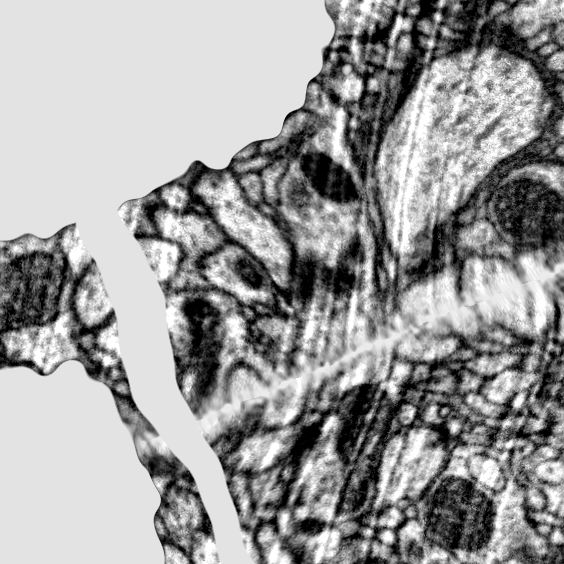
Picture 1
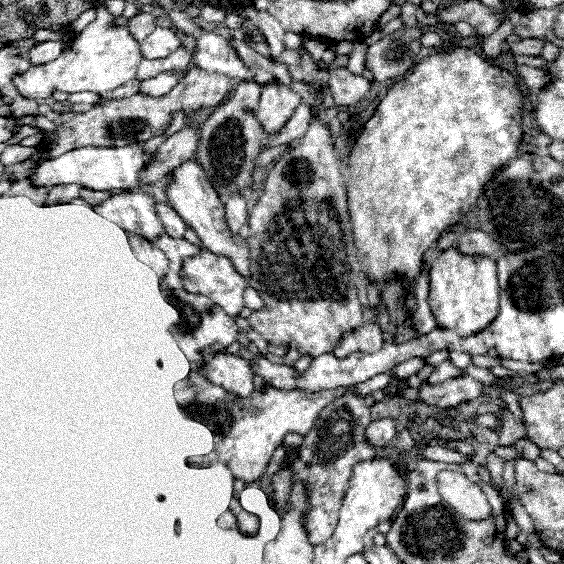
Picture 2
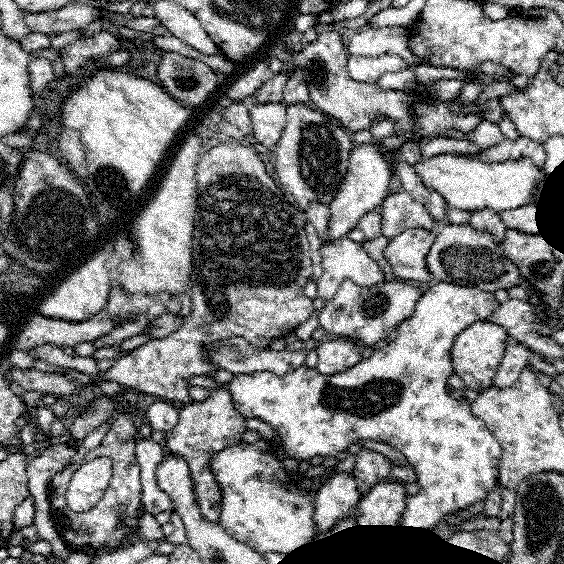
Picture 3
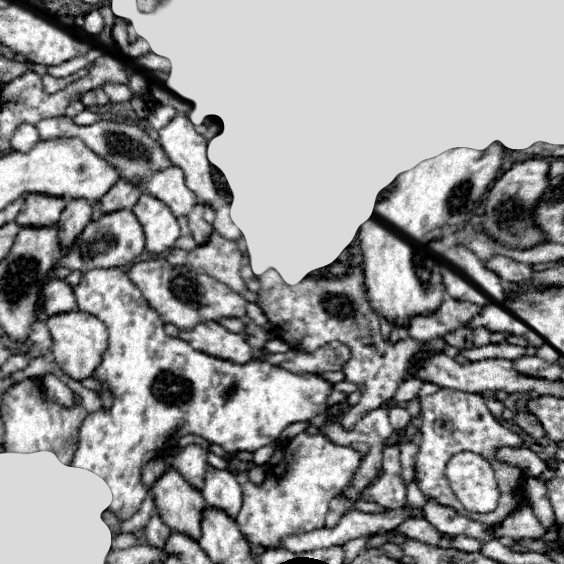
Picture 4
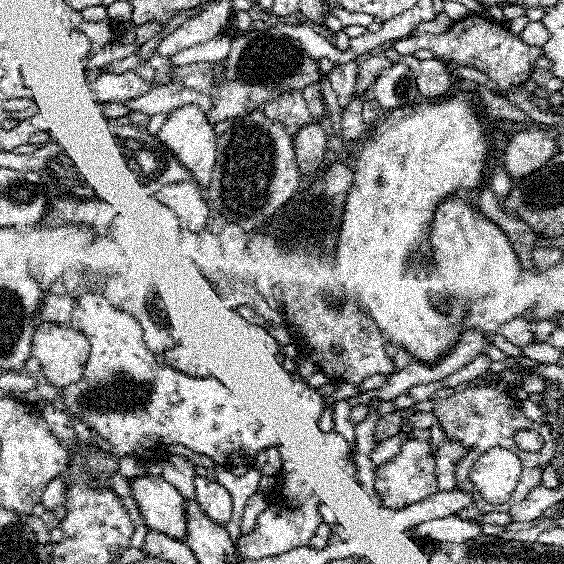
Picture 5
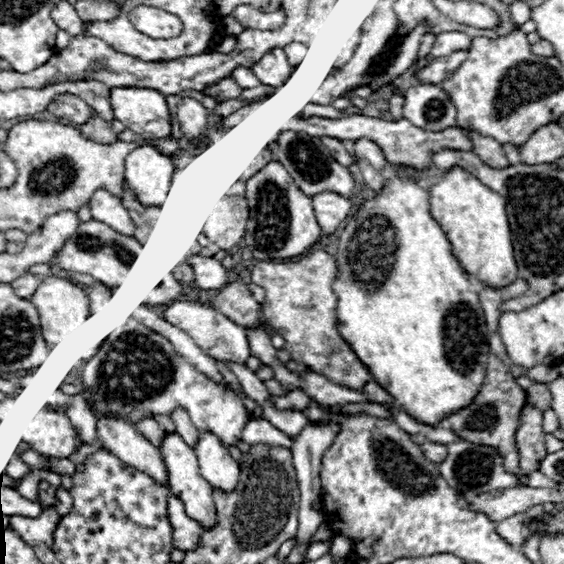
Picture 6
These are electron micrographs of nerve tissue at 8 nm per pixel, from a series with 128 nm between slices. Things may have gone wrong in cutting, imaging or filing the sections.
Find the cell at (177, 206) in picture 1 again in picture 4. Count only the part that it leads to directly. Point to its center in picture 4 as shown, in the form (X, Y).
(201, 231)

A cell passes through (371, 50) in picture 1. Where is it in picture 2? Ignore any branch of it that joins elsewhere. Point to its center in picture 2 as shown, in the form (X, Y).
(396, 56)

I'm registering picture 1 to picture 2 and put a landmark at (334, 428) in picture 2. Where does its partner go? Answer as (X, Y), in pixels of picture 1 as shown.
(371, 414)

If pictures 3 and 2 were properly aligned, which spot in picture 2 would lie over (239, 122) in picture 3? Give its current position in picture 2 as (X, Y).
(311, 123)

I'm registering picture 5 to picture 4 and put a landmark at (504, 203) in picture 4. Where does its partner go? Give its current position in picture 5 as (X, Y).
(523, 179)

